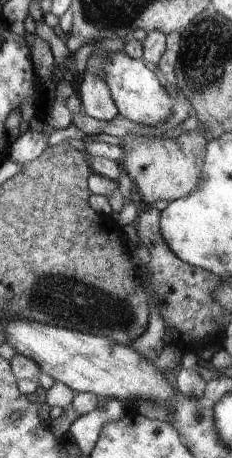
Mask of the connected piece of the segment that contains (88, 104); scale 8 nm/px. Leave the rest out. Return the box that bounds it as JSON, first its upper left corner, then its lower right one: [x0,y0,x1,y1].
[78,48,119,121]

